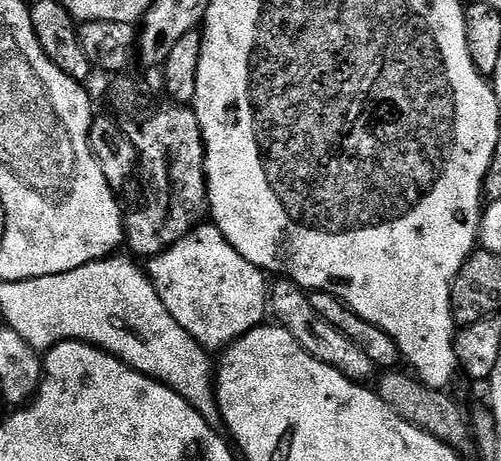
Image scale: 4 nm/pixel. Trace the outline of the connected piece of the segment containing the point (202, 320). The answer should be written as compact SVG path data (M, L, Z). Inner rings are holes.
M198 225L179 243L150 258L145 269L175 323L208 353L224 352L266 320L270 290L264 270L243 259L217 225Z

